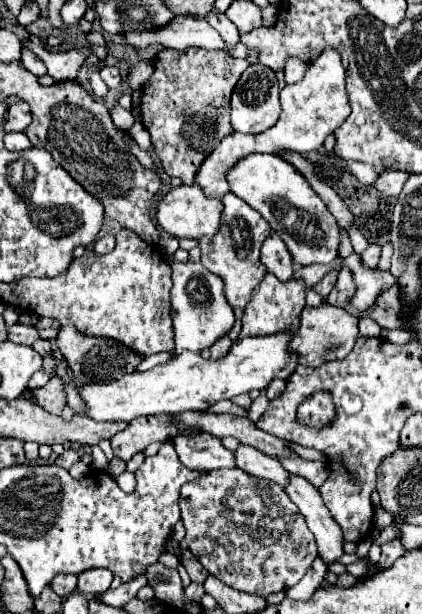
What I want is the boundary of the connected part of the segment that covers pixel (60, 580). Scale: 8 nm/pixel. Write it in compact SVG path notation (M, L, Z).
M60 573L60 575L56 575L54 579L52 579L52 583L50 583L50 587L54 589L54 593L58 593L60 597L68 597L72 591L76 591L76 575L64 575L64 573Z

